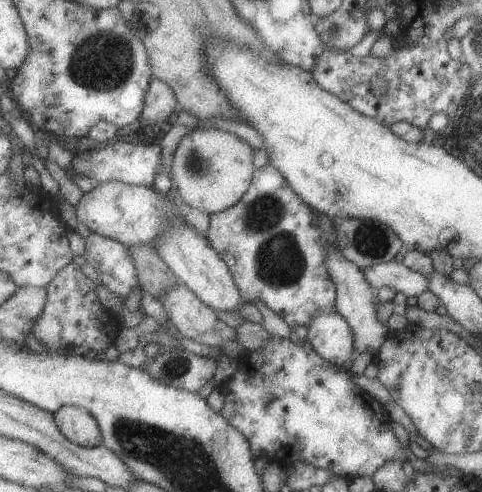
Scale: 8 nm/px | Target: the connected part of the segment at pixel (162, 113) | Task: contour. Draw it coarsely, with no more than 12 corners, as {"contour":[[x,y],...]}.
{"contour":[[153,79],[142,123],[166,121],[180,104],[166,81]]}

